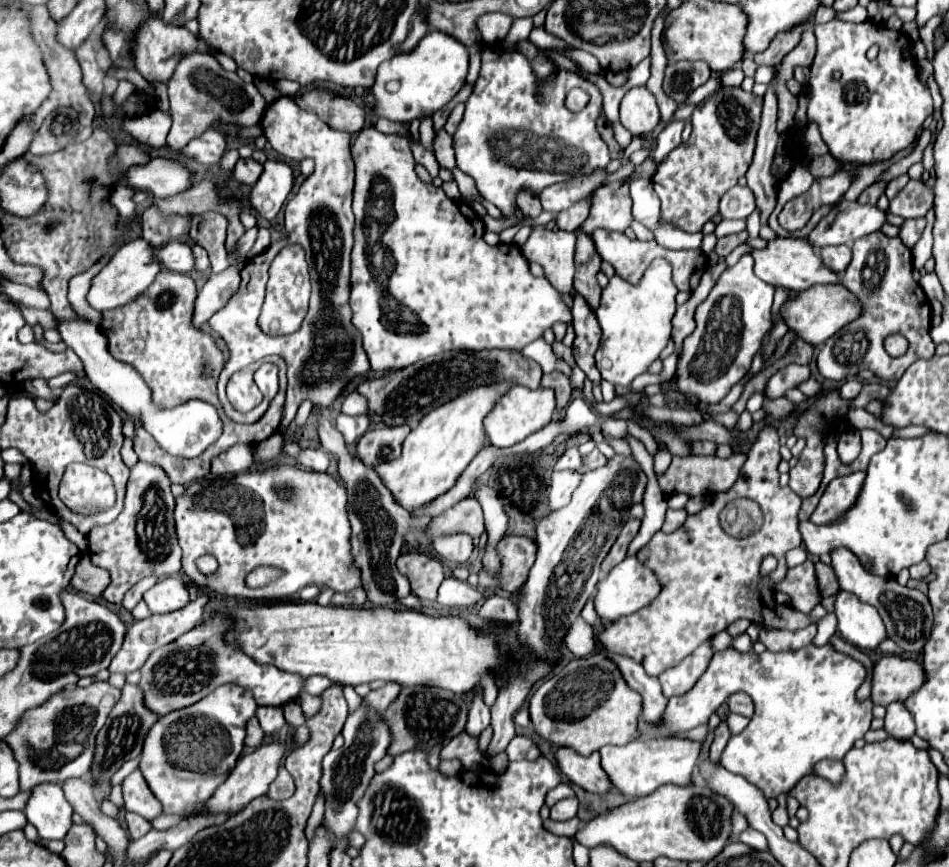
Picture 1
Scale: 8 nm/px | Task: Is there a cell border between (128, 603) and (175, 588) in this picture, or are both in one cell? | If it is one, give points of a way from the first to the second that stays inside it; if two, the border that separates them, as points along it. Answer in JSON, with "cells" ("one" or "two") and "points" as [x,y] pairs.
{"cells":"two","points":[[142,599],[143,595],[149,589],[151,589],[151,587],[154,587],[158,583],[159,579]]}

